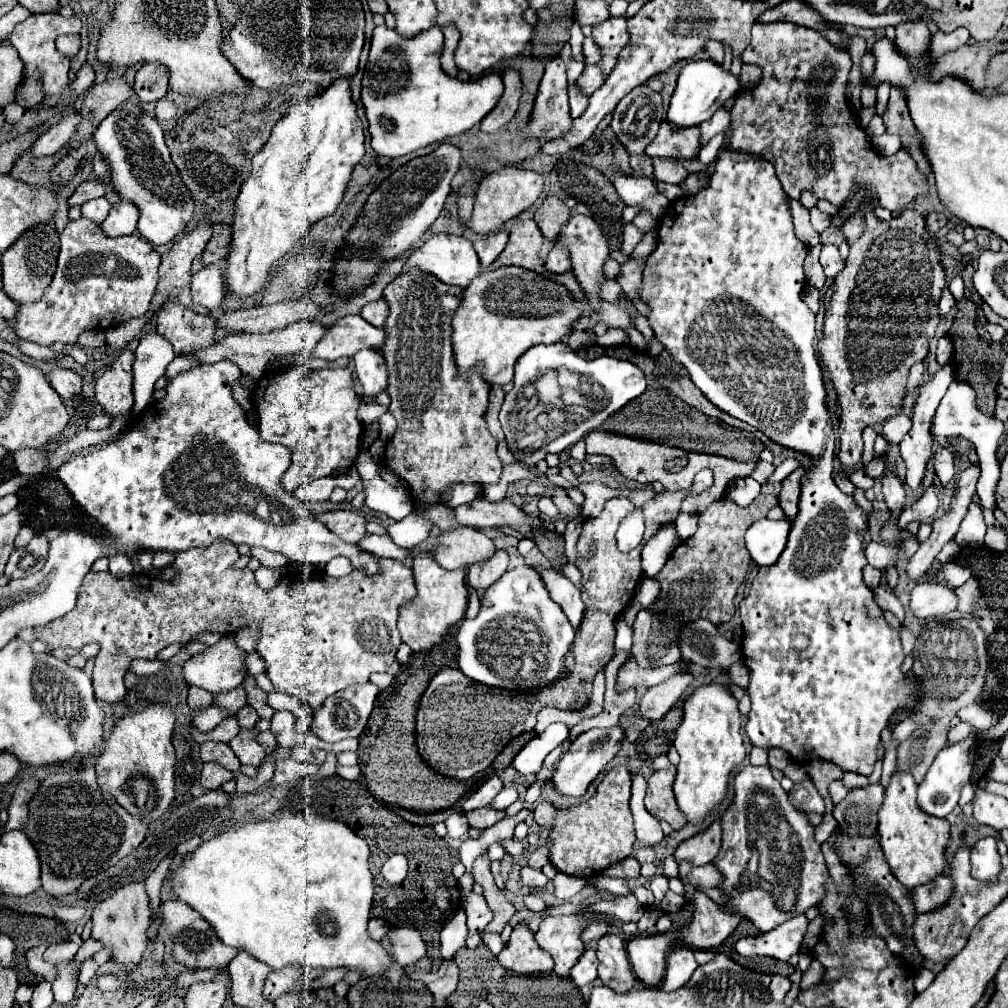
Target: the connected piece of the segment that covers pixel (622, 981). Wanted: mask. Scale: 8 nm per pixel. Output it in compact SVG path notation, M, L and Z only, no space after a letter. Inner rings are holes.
M607 933L597 943L599 979L615 993L627 993L635 985L635 973L627 955L627 939L621 933Z

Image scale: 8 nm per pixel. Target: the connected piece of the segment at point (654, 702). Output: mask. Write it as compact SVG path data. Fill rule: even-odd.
M685 673L685 675L677 675L657 687L647 689L647 693L643 695L643 699L639 701L637 711L633 713L633 717L641 717L647 721L659 721L681 697L681 693L691 685L693 675Z

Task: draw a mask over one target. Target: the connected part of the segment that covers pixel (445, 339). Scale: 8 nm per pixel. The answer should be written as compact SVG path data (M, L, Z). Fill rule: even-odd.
M409 271L389 283L383 297L391 309L383 347L389 369L389 413L397 421L385 465L407 483L415 503L427 505L441 503L441 495L457 483L497 483L503 465L485 423L489 385L477 373L461 375L451 349L451 319L463 289L445 285L429 273Z

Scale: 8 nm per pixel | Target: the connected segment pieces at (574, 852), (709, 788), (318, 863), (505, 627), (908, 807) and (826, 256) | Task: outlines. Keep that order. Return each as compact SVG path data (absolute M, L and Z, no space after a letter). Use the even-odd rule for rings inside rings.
M615 765L605 779L599 783L593 797L573 805L569 809L555 809L551 803L539 803L535 809L535 819L539 823L549 823L549 837L553 839L551 863L565 875L593 877L605 867L623 861L633 853L635 827L633 815L629 811L631 797L631 773L625 765Z
M719 683L701 685L691 693L691 697L685 699L683 721L675 731L673 745L681 755L673 785L677 803L689 823L703 823L705 815L713 813L717 803L723 801L729 773L747 755L741 737L741 713L729 687Z
M279 811L279 813L275 813L275 819L269 819L269 821L253 821L251 819L251 821L229 825L229 827L225 827L223 833L219 833L213 839L207 839L205 843L201 843L193 851L183 861L183 865L173 873L171 883L173 883L175 897L185 901L187 905L191 905L195 911L199 911L201 917L209 921L209 925L215 929L215 933L219 935L219 939L225 945L249 951L249 955L253 955L255 959L267 963L271 969L283 969L287 965L297 965L297 967L305 969L305 973L311 977L311 973L315 969L339 969L339 967L343 967L347 971L357 971L361 977L375 977L375 975L387 973L391 969L391 965L393 965L393 959L381 947L381 943L367 935L367 921L369 921L369 915L371 915L373 889L375 889L373 873L369 869L369 847L359 835L355 835L341 821L319 817L319 815L311 817L311 815L291 813L291 811Z
M521 565L485 591L477 619L463 619L455 641L459 645L459 669L477 683L509 691L541 691L553 687L565 673L565 655L575 631L563 609L551 599L539 573Z
M895 771L893 777L891 777L891 783L889 787L885 789L885 801L879 809L879 843L881 843L881 849L885 853L885 859L891 867L891 873L907 887L907 889L915 889L923 883L931 883L931 879L939 877L945 869L947 869L947 857L945 857L945 849L947 849L947 843L949 843L949 823L947 819L937 819L937 817L931 817L927 819L927 813L923 813L919 807L917 807L917 783L915 779L909 775L909 773L899 773Z
M823 245L821 251L821 265L825 269L827 279L835 279L839 275L839 271L843 271L845 261L839 255L839 249L835 245Z

